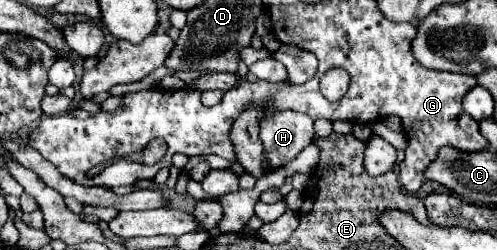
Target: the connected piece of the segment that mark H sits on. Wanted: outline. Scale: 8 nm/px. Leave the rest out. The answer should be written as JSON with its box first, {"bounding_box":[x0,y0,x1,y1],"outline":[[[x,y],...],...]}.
{"bounding_box":[259,111,313,171],"outline":[[[279,111],[259,123],[259,137],[265,149],[265,169],[277,171],[293,161],[313,141],[313,119],[297,111]]]}

